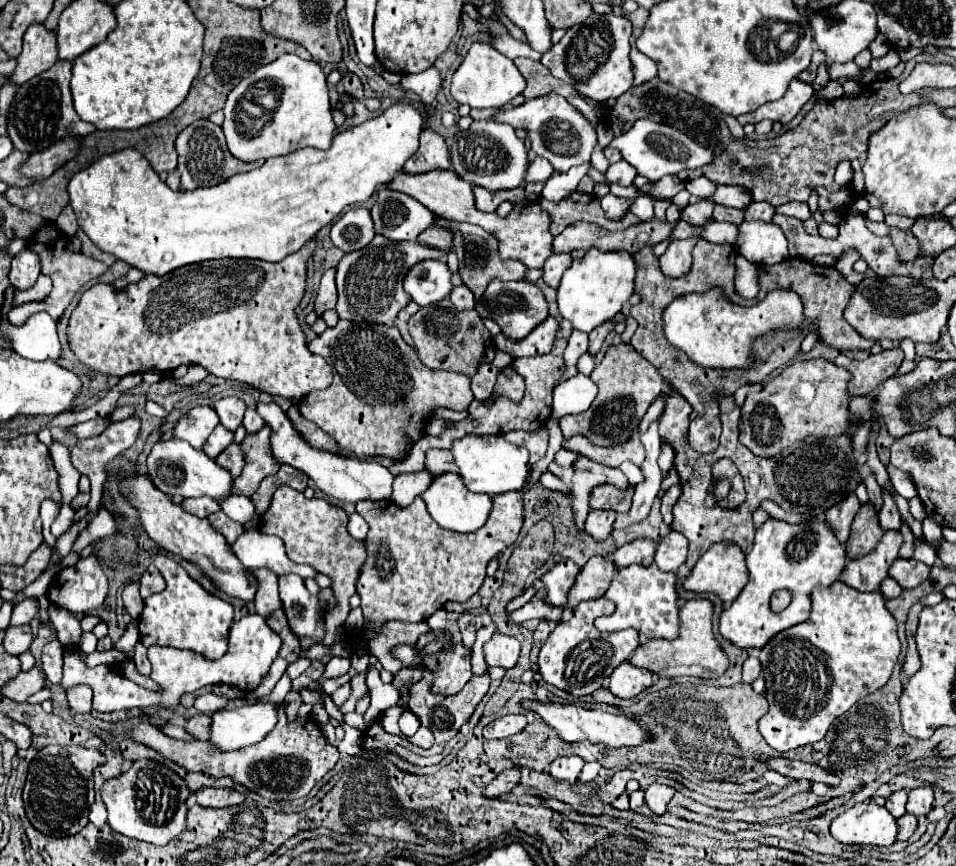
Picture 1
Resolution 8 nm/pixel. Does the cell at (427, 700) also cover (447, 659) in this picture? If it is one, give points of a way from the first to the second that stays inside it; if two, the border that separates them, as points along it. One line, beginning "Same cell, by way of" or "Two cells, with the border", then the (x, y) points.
Two cells, with the border (422, 666), (434, 673), (432, 691), (437, 695), (456, 695), (459, 691), (463, 690), (463, 687), (472, 679), (472, 676)

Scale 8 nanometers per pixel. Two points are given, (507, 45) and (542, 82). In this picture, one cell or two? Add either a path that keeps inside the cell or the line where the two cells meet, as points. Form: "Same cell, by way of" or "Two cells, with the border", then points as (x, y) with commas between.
Two cells, with the border (514, 60), (517, 60), (519, 57), (526, 57), (528, 59), (533, 59), (534, 61), (540, 61)

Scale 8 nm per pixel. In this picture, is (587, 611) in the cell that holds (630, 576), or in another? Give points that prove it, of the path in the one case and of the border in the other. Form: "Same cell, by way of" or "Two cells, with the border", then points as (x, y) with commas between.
Two cells, with the border (605, 596), (612, 602), (613, 612), (609, 616), (598, 618), (598, 628), (604, 632), (633, 628), (638, 631), (642, 640)

